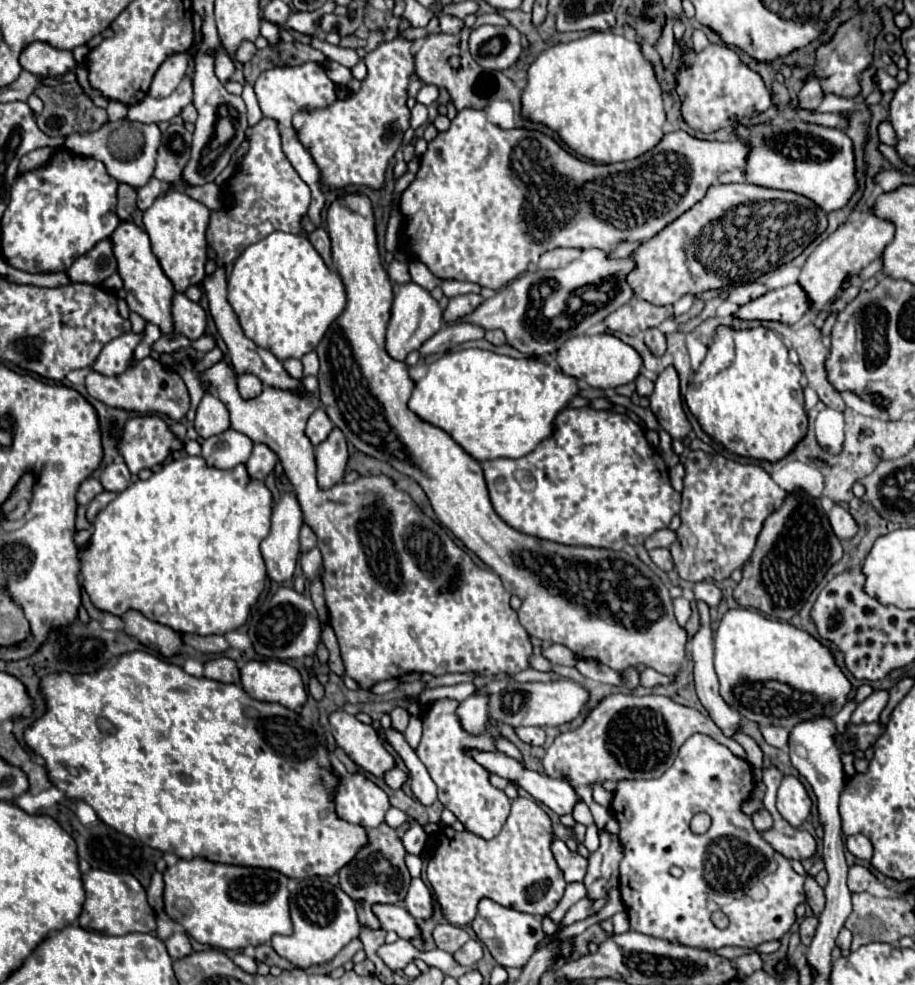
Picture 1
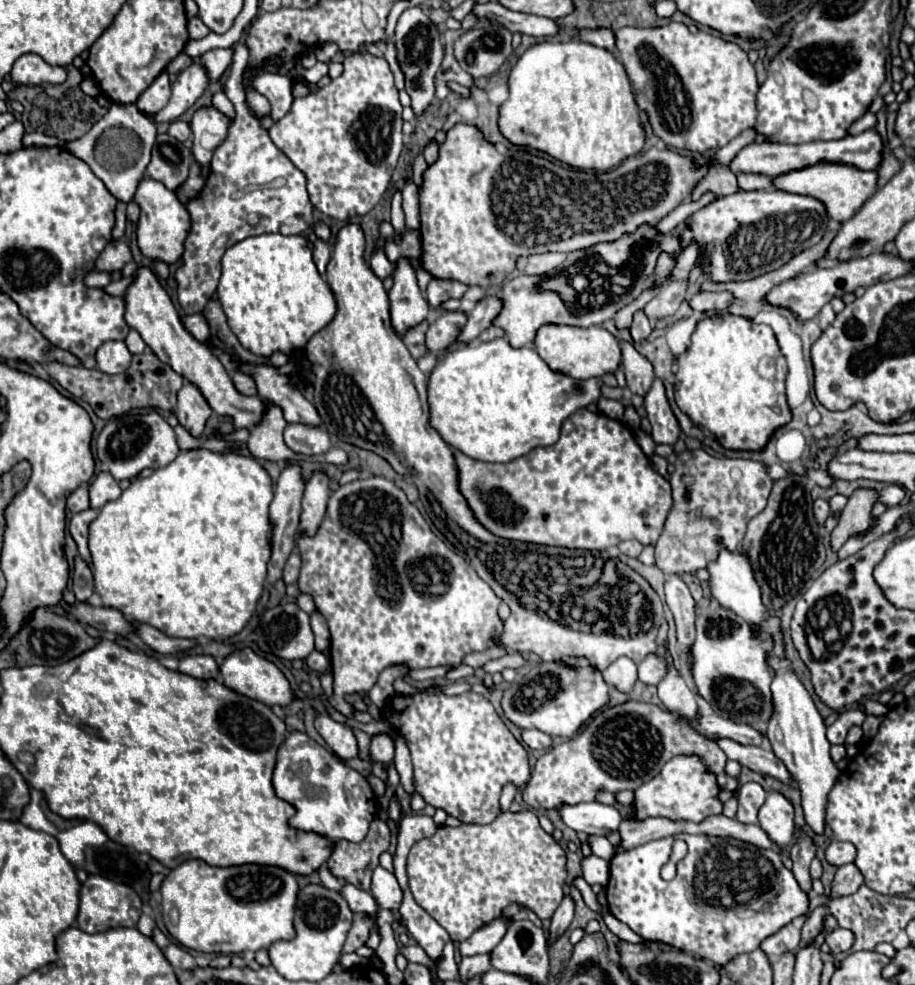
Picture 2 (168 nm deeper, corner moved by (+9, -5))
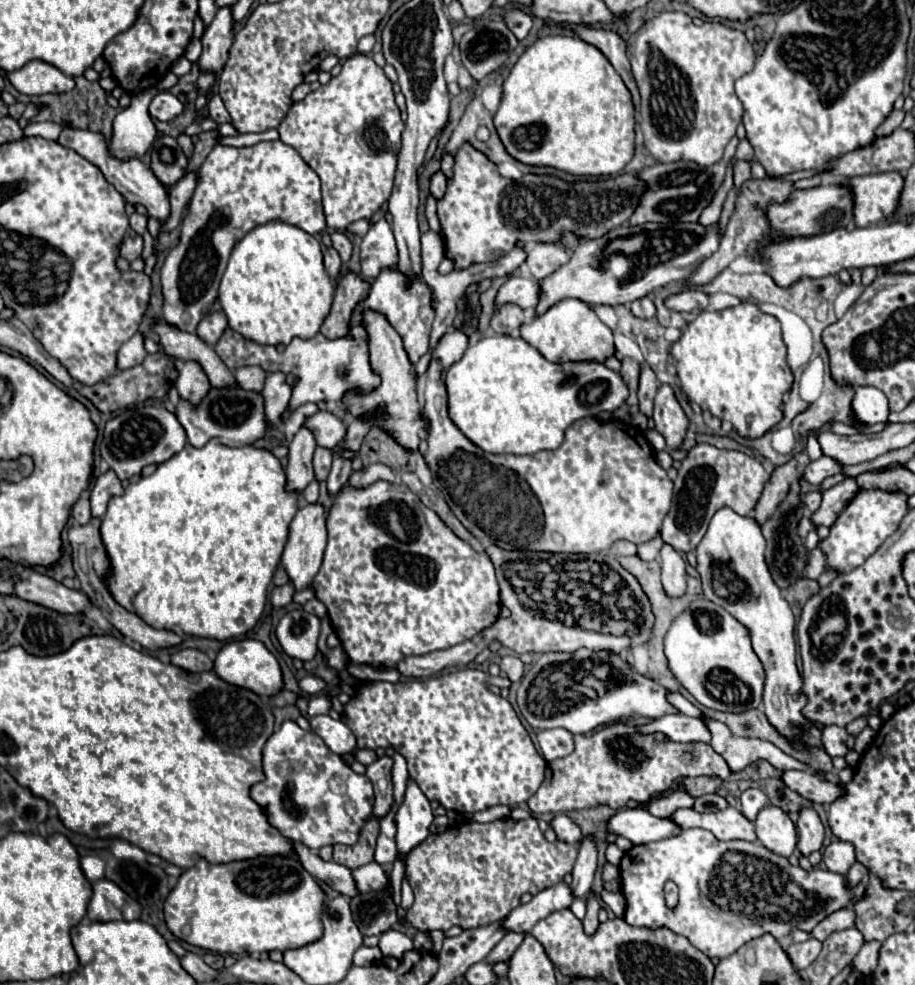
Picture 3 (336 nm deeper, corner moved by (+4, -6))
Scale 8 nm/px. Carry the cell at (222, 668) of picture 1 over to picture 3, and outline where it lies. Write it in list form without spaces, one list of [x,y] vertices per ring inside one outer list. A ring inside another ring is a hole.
[[[184,648],[172,654],[172,664],[180,666],[186,672],[206,672],[214,668],[214,662],[204,652],[192,648]]]

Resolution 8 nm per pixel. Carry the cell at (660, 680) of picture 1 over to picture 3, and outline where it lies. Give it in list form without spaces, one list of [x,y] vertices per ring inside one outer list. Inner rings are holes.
[[[705,715],[704,717],[708,728],[710,728],[710,734],[712,734],[710,746],[728,762],[728,766],[734,774],[742,772],[744,768],[748,768],[750,764],[754,764],[758,760],[768,760],[778,770],[788,770],[788,768],[800,768],[802,770],[802,768],[806,768],[804,764],[800,764],[792,756],[778,750],[772,742],[760,740],[760,738],[734,736],[726,724]]]

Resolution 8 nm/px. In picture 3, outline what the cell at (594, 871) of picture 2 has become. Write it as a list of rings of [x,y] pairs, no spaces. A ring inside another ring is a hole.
[[[600,892],[600,898],[602,902],[616,914],[616,916],[622,916],[624,908],[626,908],[626,902],[622,900],[622,894],[610,894],[610,892]]]

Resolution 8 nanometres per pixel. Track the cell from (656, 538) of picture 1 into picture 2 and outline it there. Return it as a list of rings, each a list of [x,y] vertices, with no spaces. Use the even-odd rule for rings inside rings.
[[[621,541],[617,547],[623,555],[629,555],[629,557],[639,557],[639,553],[643,551],[643,545],[637,541]]]

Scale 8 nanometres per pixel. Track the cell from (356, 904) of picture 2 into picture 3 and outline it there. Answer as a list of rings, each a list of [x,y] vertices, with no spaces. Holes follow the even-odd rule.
[[[294,844],[296,848],[296,854],[298,854],[298,860],[300,864],[318,880],[326,882],[330,888],[334,888],[336,892],[348,896],[348,898],[354,898],[358,896],[358,888],[354,884],[354,876],[350,872],[350,868],[346,866],[340,866],[340,864],[334,864],[334,862],[324,862],[320,860],[320,856],[316,854],[310,854],[310,850],[304,846],[304,844]]]

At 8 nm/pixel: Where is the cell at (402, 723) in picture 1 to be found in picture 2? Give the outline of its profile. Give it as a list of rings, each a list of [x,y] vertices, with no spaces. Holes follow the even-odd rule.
[[[377,735],[371,741],[371,763],[381,763],[385,769],[389,769],[393,761],[393,739],[389,735]]]

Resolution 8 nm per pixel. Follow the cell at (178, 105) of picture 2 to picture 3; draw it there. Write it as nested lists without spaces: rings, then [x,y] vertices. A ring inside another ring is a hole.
[[[218,8],[210,26],[206,26],[202,36],[202,56],[198,58],[200,72],[220,74],[234,42],[232,32],[232,14],[230,8]]]

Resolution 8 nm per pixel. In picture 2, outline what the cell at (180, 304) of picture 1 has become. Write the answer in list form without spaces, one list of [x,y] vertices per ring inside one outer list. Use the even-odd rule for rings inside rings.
[[[197,313],[197,315],[185,315],[183,317],[183,325],[187,327],[187,331],[197,339],[197,341],[207,341],[209,339],[209,323],[207,319]]]

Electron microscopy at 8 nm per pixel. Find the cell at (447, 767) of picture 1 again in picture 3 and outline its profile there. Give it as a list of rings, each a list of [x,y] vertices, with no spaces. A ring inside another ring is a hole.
[[[468,668],[468,670],[460,670],[460,672],[446,672],[446,674],[438,674],[438,676],[430,676],[426,680],[408,680],[408,682],[398,682],[398,684],[390,684],[390,682],[370,682],[370,684],[362,684],[358,686],[356,690],[356,696],[346,704],[346,724],[352,728],[352,732],[356,734],[356,742],[358,742],[358,748],[372,748],[376,750],[378,746],[380,748],[388,748],[388,746],[394,746],[396,752],[400,752],[406,762],[408,762],[408,774],[412,780],[418,782],[420,790],[426,794],[428,800],[436,800],[440,802],[446,810],[456,810],[460,814],[466,814],[466,812],[480,812],[480,810],[486,810],[490,806],[496,806],[496,804],[506,804],[506,806],[516,806],[520,802],[526,802],[536,790],[538,786],[542,784],[544,780],[544,768],[546,768],[546,762],[542,760],[542,756],[536,752],[526,728],[522,726],[520,718],[516,716],[514,708],[510,706],[508,700],[504,700],[502,696],[496,696],[492,694],[488,688],[486,688],[486,678],[490,678],[490,674],[484,674],[480,670],[474,670],[474,668]],[[514,764],[534,764],[534,766],[528,766],[532,768],[532,772],[522,772],[518,770],[518,766]]]

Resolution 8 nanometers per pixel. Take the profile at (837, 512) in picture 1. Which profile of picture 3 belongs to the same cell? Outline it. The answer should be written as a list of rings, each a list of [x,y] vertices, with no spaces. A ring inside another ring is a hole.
[[[808,492],[808,494],[802,494],[802,502],[806,504],[806,508],[810,512],[816,512],[820,508],[820,502],[822,502],[822,494],[820,492]]]

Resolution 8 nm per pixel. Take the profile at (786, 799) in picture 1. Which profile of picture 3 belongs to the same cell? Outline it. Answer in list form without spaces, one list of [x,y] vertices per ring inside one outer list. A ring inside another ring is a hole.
[[[766,806],[754,822],[758,840],[780,856],[790,856],[796,850],[796,826],[790,816],[778,806]]]

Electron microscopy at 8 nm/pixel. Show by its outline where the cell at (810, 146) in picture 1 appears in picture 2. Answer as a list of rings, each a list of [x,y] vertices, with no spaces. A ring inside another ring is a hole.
[[[821,163],[815,167],[807,167],[801,171],[791,171],[787,175],[779,175],[773,179],[773,185],[787,193],[799,193],[799,195],[811,195],[825,203],[827,213],[835,221],[847,221],[851,219],[863,203],[877,191],[877,173],[875,171],[861,171],[857,167],[849,165],[833,165],[833,163]]]

